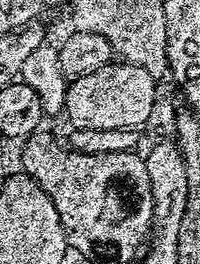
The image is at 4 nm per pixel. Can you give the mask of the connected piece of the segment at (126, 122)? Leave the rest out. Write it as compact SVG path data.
M114 62L108 64L103 70L95 70L95 74L78 76L68 85L64 115L69 116L74 129L86 128L87 130L115 130L116 128L140 129L140 124L149 120L149 111L153 108L153 99L157 96L158 81L147 70L134 68L132 64Z

